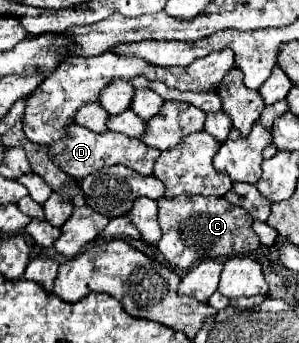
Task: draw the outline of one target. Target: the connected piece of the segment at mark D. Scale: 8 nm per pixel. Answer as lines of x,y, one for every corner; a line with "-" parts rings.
72,124
66,130
66,138
62,138
60,142
54,142
50,146
50,156
52,156
52,162
58,168
62,168
66,174
70,174
76,180
82,180
88,174
100,170
102,166
112,166
112,164
128,166
128,168
136,170
138,174
152,174
152,168
154,168
154,162
160,156
160,150
150,148
142,140
128,138
124,134
118,134
118,132
96,134
96,132
86,130
86,128
78,126
78,124

